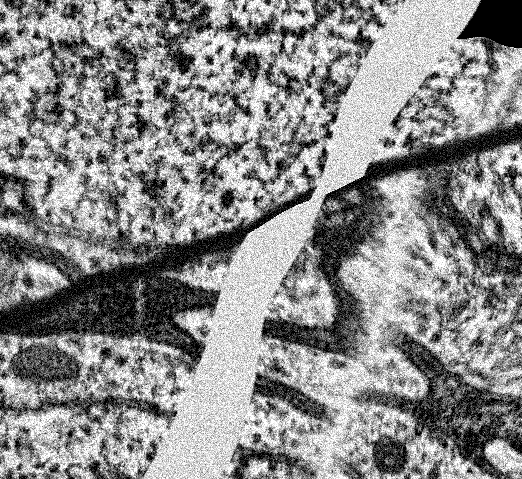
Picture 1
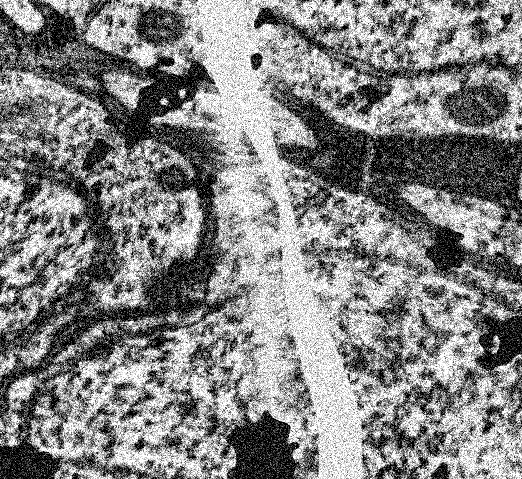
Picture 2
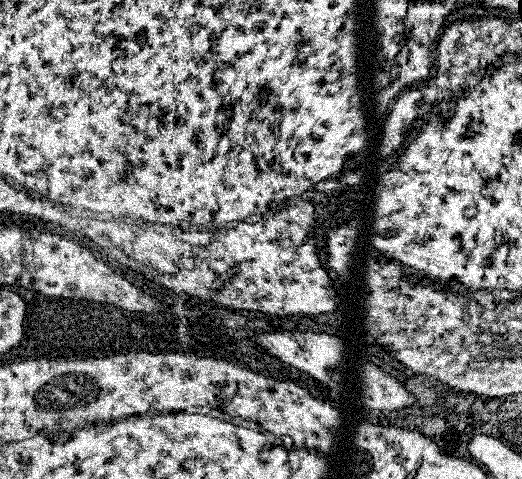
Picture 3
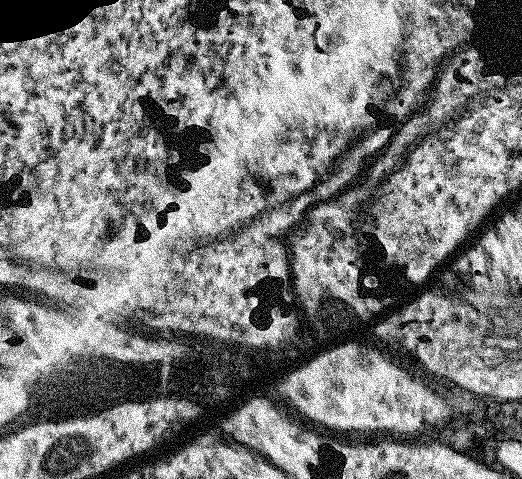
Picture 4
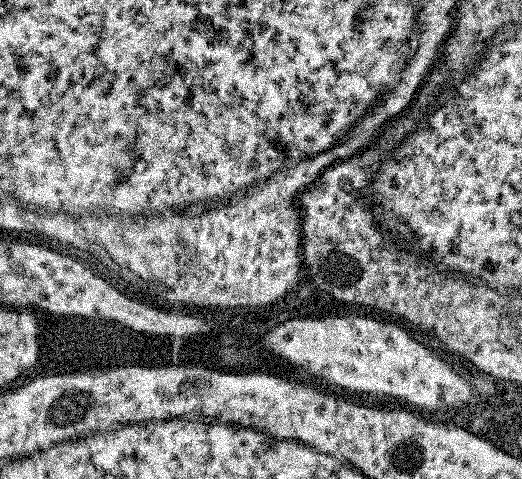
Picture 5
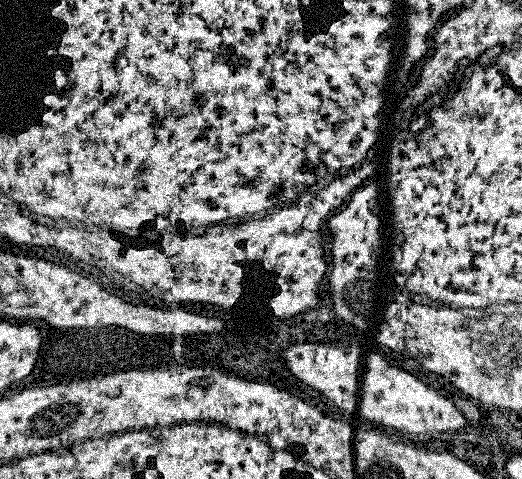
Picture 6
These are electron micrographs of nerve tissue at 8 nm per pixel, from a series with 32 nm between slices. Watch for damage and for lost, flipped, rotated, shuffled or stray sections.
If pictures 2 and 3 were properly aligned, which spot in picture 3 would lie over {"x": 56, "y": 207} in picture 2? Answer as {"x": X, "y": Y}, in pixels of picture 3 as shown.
{"x": 448, "y": 252}

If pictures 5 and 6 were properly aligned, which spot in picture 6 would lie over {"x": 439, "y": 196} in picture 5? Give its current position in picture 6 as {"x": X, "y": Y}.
{"x": 405, "y": 221}

